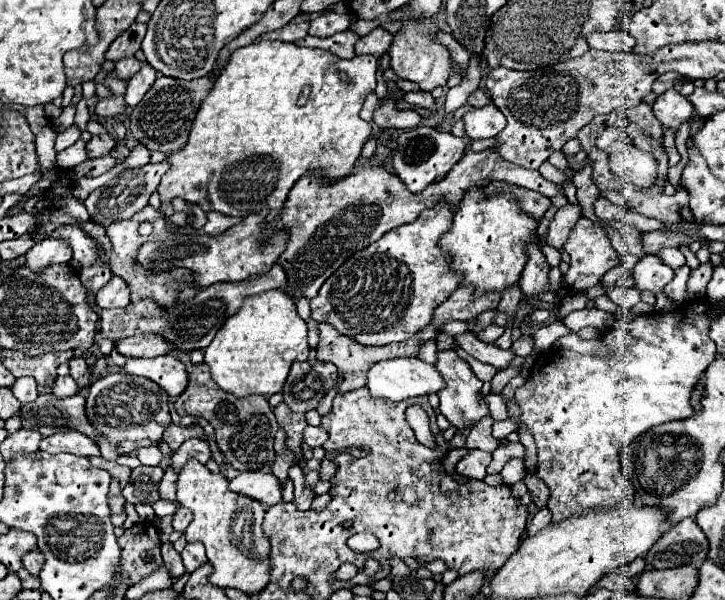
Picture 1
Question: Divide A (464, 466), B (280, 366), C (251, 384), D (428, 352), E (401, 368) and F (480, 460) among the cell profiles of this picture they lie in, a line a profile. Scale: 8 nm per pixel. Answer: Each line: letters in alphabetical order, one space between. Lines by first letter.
A F
B C
D
E

